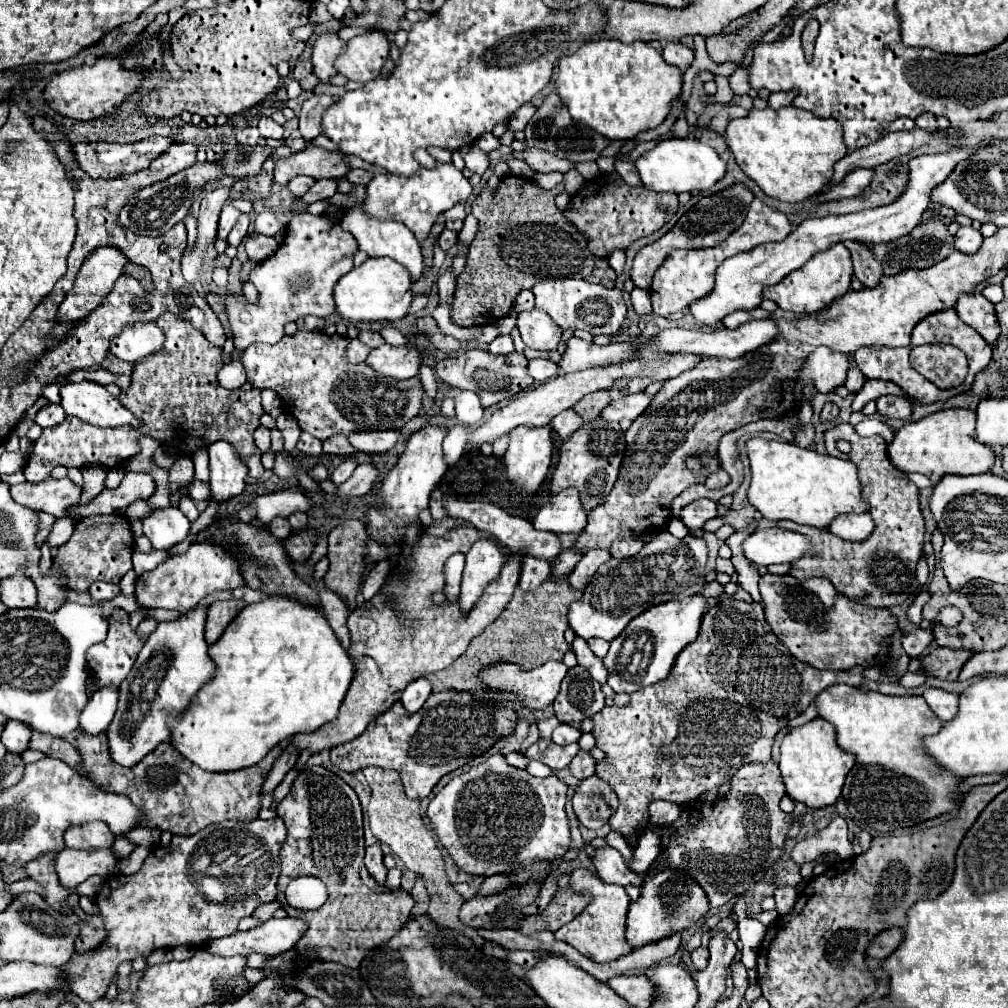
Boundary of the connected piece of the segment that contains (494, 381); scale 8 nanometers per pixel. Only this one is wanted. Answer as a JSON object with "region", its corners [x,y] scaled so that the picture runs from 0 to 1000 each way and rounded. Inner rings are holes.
{"region":[[[466,346],[466,348],[460,348],[458,352],[435,358],[433,372],[444,382],[450,382],[456,386],[466,386],[466,388],[474,390],[476,400],[480,404],[506,396],[530,380],[530,376],[524,372],[524,356],[520,352],[516,352],[516,350],[488,352],[478,346]]]}

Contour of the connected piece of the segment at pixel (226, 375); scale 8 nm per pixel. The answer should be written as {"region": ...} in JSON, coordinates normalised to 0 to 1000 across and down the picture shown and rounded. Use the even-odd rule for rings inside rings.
{"region":[[[232,356],[232,358],[228,358],[228,362],[222,362],[220,368],[216,370],[216,378],[224,386],[240,384],[244,380],[244,370],[242,370],[240,356]]]}

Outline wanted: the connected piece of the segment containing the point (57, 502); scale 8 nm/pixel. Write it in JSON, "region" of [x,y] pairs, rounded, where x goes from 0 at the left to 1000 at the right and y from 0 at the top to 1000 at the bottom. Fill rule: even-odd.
{"region":[[[46,475],[40,479],[22,479],[10,483],[12,493],[30,505],[42,505],[54,513],[62,513],[62,507],[69,501],[77,501],[81,493],[81,483],[63,475]]]}

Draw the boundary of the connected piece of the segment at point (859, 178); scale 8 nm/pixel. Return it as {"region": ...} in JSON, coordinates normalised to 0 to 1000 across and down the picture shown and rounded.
{"region":[[[847,168],[837,176],[835,182],[827,184],[821,191],[815,191],[812,199],[825,199],[825,197],[837,197],[837,195],[849,195],[855,191],[857,186],[863,184],[867,168]]]}

